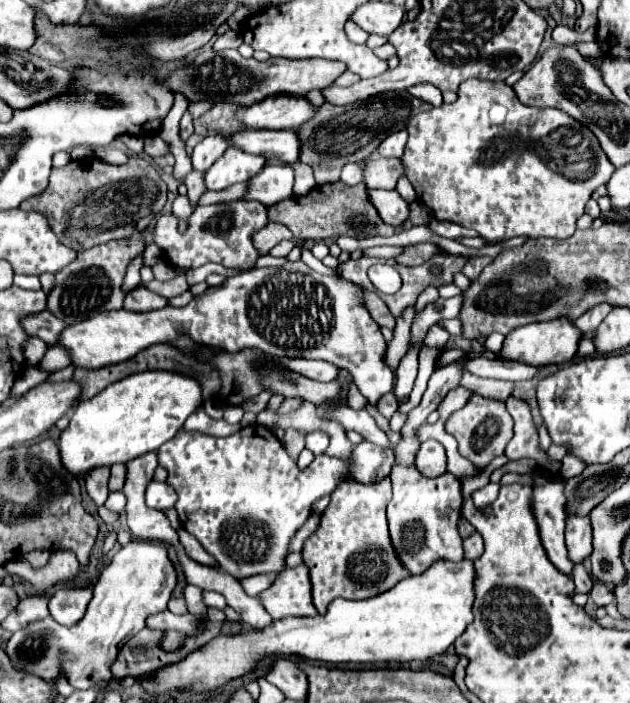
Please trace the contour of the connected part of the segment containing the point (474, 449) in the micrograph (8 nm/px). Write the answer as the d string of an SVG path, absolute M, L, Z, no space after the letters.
M471 395L467 405L449 417L445 427L447 433L451 433L457 439L459 453L481 469L485 469L493 457L503 455L507 443L513 437L513 419L505 407L505 401L497 401L481 395Z

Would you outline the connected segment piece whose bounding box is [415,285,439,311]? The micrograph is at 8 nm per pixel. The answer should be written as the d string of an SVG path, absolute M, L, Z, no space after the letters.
M435 285L425 287L425 291L419 295L419 299L415 303L415 311L421 311L421 307L425 307L425 303L433 303L437 297L439 297L439 293L437 293L437 287Z

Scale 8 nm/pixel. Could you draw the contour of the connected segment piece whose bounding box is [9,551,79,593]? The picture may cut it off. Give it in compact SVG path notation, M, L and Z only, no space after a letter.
M53 551L45 567L33 569L25 559L11 561L9 571L29 581L37 593L47 593L57 583L73 581L79 575L77 557L71 551Z

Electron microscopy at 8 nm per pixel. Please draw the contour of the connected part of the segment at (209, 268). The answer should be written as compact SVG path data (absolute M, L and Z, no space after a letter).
M211 262L197 269L188 270L187 283L191 286L203 282L212 273L218 273L224 275L226 278L229 278L239 274L240 271L236 269L228 269L221 264Z

